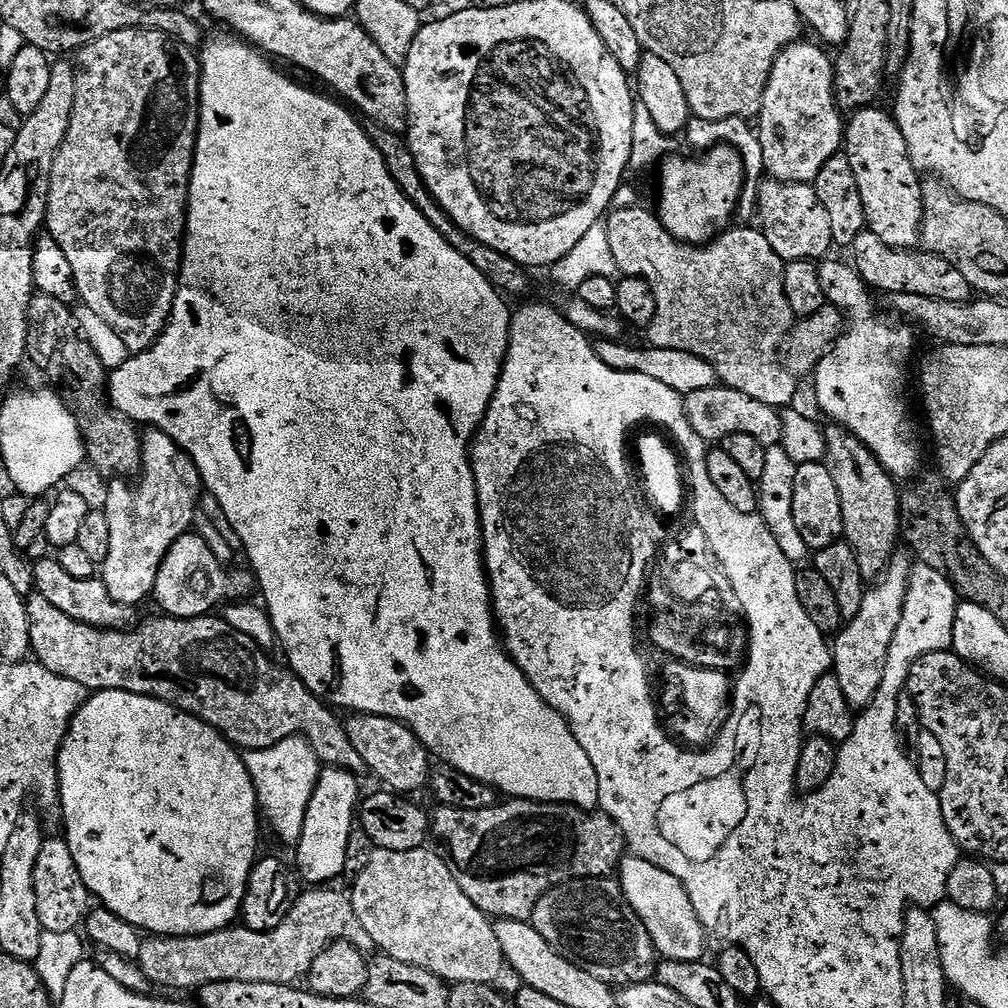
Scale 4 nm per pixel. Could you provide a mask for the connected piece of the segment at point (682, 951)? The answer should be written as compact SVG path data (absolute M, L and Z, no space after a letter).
M628 854L620 861L618 879L626 902L630 902L634 914L638 914L646 930L650 930L650 938L663 959L678 962L705 959L704 947L710 944L710 940L690 902L690 894L686 894L678 878L666 874L666 870L654 866L654 862L646 862L642 858Z

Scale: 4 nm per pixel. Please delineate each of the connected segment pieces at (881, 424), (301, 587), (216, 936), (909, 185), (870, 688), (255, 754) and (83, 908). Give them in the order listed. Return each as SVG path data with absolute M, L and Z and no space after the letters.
M825 259L819 265L818 278L822 281L825 301L831 307L840 309L847 324L840 339L836 341L836 346L824 355L822 362L816 364L816 404L832 419L829 421L833 425L845 428L860 439L893 480L911 481L921 471L920 444L916 441L916 432L912 429L911 418L908 417L908 367L912 364L917 333L907 323L899 319L891 320L890 317L876 312L876 304L872 301L873 293L857 274L855 267L851 263L843 264L840 260L832 259Z
M227 35L220 36L217 40L209 39L198 56L200 129L196 139L192 181L188 191L188 225L184 231L184 258L180 261L180 274L172 313L162 335L146 351L129 355L128 360L122 362L122 366L111 369L106 389L107 399L111 407L115 408L124 419L132 421L137 426L151 426L155 431L165 432L190 457L194 466L198 466L203 487L214 498L218 498L218 506L226 510L226 518L230 518L230 526L234 526L234 530L238 530L238 538L242 538L243 555L248 556L249 562L252 563L251 571L254 573L258 592L260 588L261 594L264 595L263 603L266 605L268 617L272 619L272 628L276 632L279 647L284 647L284 656L288 659L287 667L317 698L336 710L352 708L348 710L356 714L385 716L402 721L426 745L429 753L437 761L448 764L454 770L462 770L462 774L470 774L470 778L488 784L496 789L497 793L509 792L507 794L509 797L538 800L545 804L573 804L576 808L599 809L598 774L594 770L594 765L590 763L586 750L578 746L578 738L574 738L562 714L558 714L558 710L551 708L542 698L542 694L534 690L526 674L512 661L512 657L508 655L502 643L502 636L492 611L492 587L488 585L488 572L484 569L484 531L480 526L480 503L470 459L470 441L476 437L476 432L484 420L494 390L498 386L500 368L504 365L508 353L508 331L512 325L512 312L504 305L505 297L497 292L494 286L490 286L490 282L486 282L486 278L482 278L482 274L478 274L478 270L474 270L474 266L470 266L470 262L466 262L466 258L462 258L462 254L458 254L458 250L454 250L454 246L450 246L450 242L446 242L446 238L442 238L442 234L438 234L438 230L434 230L434 226L430 226L430 222L426 222L426 218L422 218L418 210L414 210L414 206L404 197L402 190L398 190L394 178L390 178L390 170L386 170L386 162L382 162L382 154L378 154L374 142L368 137L365 125L343 103L337 102L323 91L311 92L300 84L292 84L291 78L283 76L276 69L279 67L263 52L253 48L243 38Z
M316 886L297 896L290 914L282 922L282 926L274 926L269 932L255 932L243 926L229 926L211 932L205 936L153 936L149 935L140 945L139 965L142 974L150 978L150 982L159 988L192 988L199 990L210 982L270 982L271 984L295 985L296 979L307 977L310 966L314 966L314 958L322 954L335 940L348 940L361 952L368 954L374 945L370 934L362 930L362 922L358 922L358 914L354 914L354 906L347 895L331 892L331 887Z
M880 106L861 108L847 117L844 130L843 155L850 158L850 166L854 169L854 178L858 182L858 190L862 193L862 206L866 210L867 231L878 234L882 242L891 248L912 250L920 244L920 231L924 225L922 214L921 173L910 158L910 150L906 146L906 138L902 138L902 130L896 125L896 117L891 111L883 112Z
M897 551L889 561L884 575L865 591L858 614L854 614L854 618L835 633L836 644L834 640L830 648L830 664L838 678L838 686L842 686L842 694L846 694L846 702L854 710L867 707L881 685L883 664L888 657L890 642L894 642L894 630L898 628L902 616L912 565L913 561L907 551Z
M291 736L269 748L258 748L244 756L250 778L254 782L256 799L263 819L272 832L288 846L295 846L302 838L302 826L306 822L306 810L310 798L318 787L316 768L318 761L314 750L301 736Z
M47 837L38 854L34 872L35 898L39 922L46 932L68 933L75 931L90 910L90 893L74 863L74 856L63 837Z

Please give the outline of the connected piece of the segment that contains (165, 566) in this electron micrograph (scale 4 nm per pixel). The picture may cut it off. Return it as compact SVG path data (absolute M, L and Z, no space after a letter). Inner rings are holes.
M189 534L178 538L174 546L166 554L162 566L158 570L154 600L160 603L159 611L179 620L193 620L199 616L207 616L219 600L227 601L232 591L248 592L254 588L251 575L232 577L225 565L218 562L214 550L206 546L199 534Z

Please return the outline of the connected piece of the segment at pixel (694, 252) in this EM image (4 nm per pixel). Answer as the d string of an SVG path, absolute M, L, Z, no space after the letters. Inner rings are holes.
M643 206L616 208L607 215L606 223L617 273L642 278L650 282L654 290L658 314L654 314L654 322L650 322L646 330L647 343L662 350L694 354L712 367L723 387L750 394L750 398L758 398L758 402L766 402L771 408L787 409L796 396L798 380L784 367L782 349L798 318L794 310L790 310L790 302L786 302L786 262L774 254L774 246L770 246L767 235L761 229L759 232L756 228L733 227L711 244L697 246L675 240L662 226L659 215Z

